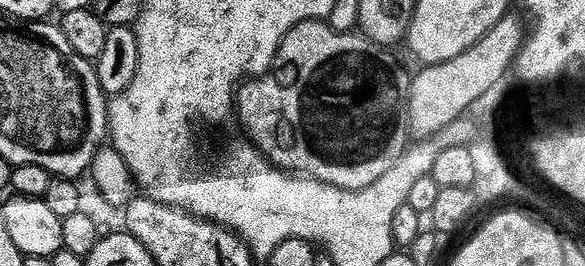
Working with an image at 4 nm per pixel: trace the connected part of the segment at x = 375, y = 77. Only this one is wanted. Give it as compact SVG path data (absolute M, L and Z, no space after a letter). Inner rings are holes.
M316 20L297 24L283 37L279 46L279 54L275 58L275 64L266 74L260 74L244 81L237 91L237 118L243 121L247 134L252 143L257 147L260 154L267 161L284 172L294 172L300 176L315 178L318 182L328 182L330 186L337 186L342 190L360 190L385 176L393 164L403 155L403 151L409 145L409 127L407 124L407 100L409 97L409 74L407 70L391 55L392 51L386 46L377 44L372 38L368 38L362 32L355 34L342 34L339 30L327 26L326 21Z

